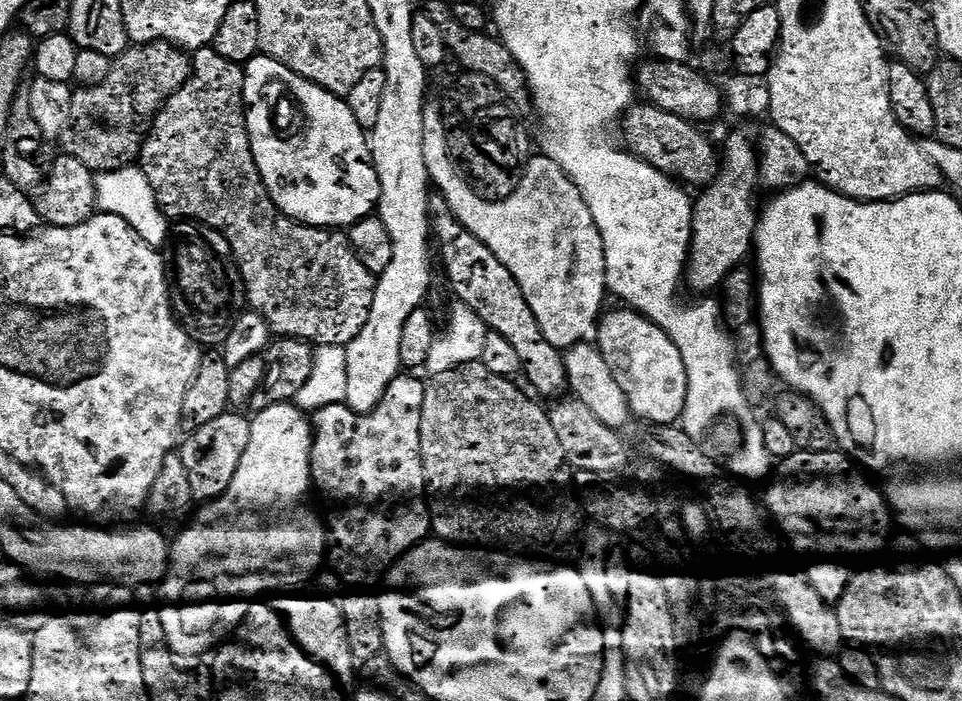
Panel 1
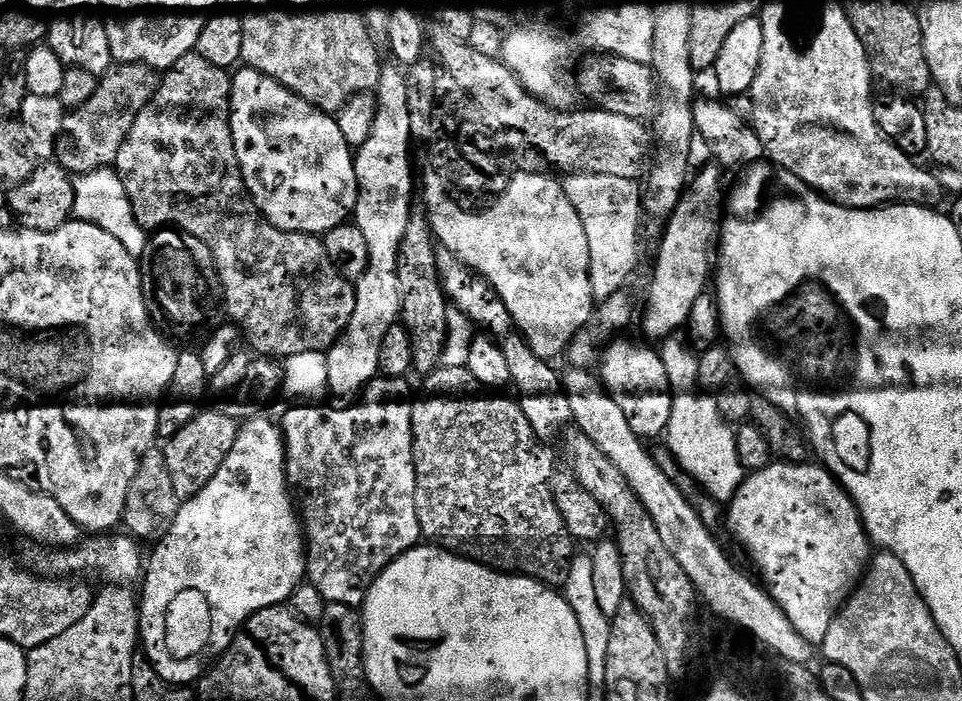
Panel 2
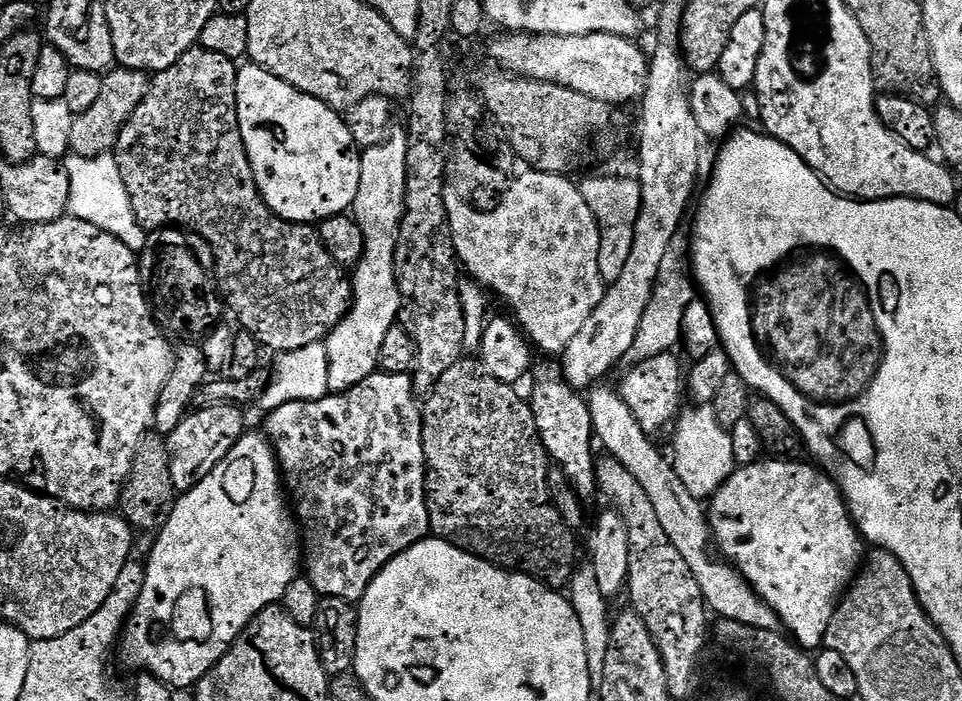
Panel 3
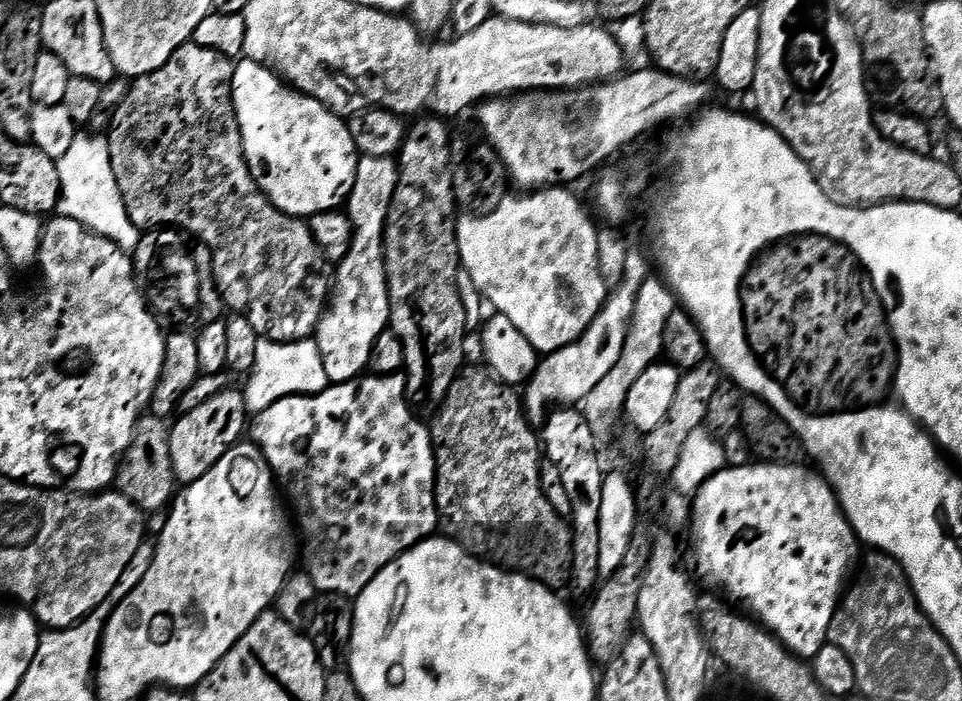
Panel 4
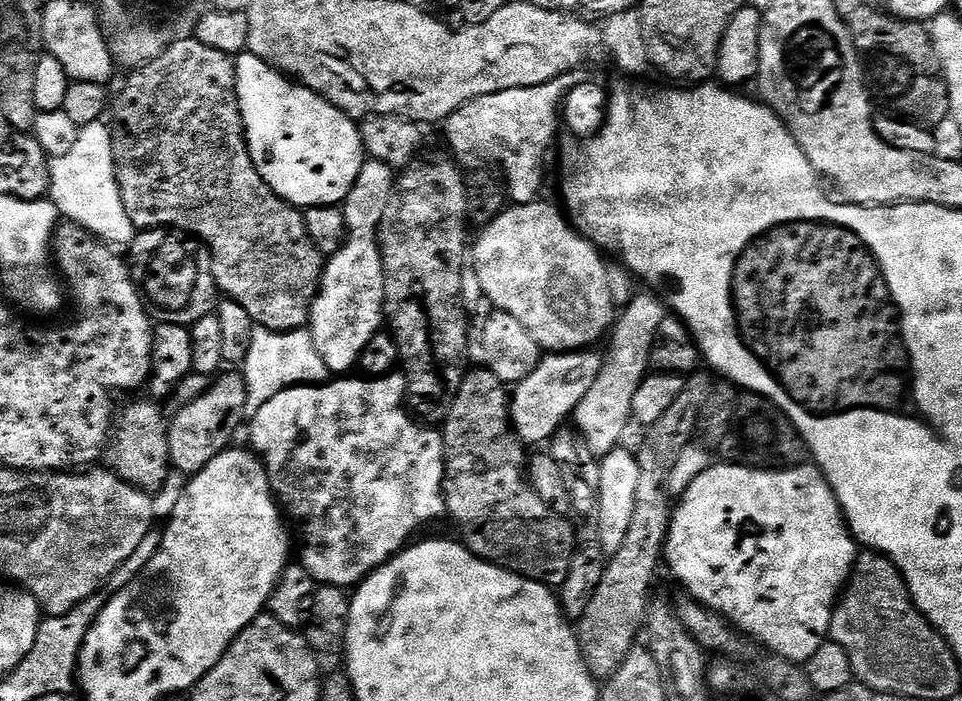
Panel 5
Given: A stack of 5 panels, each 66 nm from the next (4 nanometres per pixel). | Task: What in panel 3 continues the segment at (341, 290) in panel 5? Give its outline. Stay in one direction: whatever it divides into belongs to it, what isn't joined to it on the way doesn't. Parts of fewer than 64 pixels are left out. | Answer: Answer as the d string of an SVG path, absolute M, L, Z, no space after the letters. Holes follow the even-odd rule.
M393 127L379 144L363 149L360 156L360 181L354 205L354 219L364 231L364 253L355 265L356 276L352 281L352 307L344 320L328 335L328 387L333 393L348 392L358 382L370 378L380 363L382 341L391 328L397 327L396 315L401 315L400 291L396 285L396 239L400 233L400 223L404 217L404 199L408 189L408 134L403 127Z

